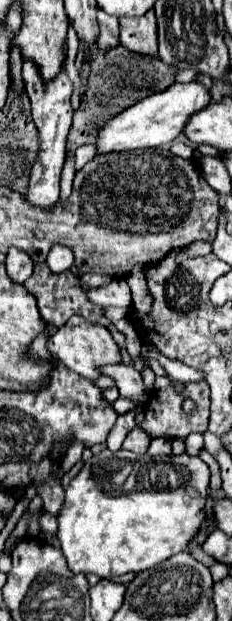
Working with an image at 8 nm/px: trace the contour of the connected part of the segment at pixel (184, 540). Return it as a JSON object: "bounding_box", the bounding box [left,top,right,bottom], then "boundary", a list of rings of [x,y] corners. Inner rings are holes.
{"bounding_box":[58,450,210,578],"boundary":[[[104,450],[90,458],[76,478],[70,480],[66,488],[66,500],[58,514],[58,540],[60,548],[68,560],[68,568],[78,572],[94,572],[100,578],[120,576],[126,572],[148,570],[170,556],[186,550],[192,538],[204,524],[204,496],[208,494],[210,468],[198,456],[180,454],[180,456],[148,456],[128,450],[118,450],[112,454]],[[176,468],[180,472],[182,484],[172,488],[168,486],[168,474]]]}

